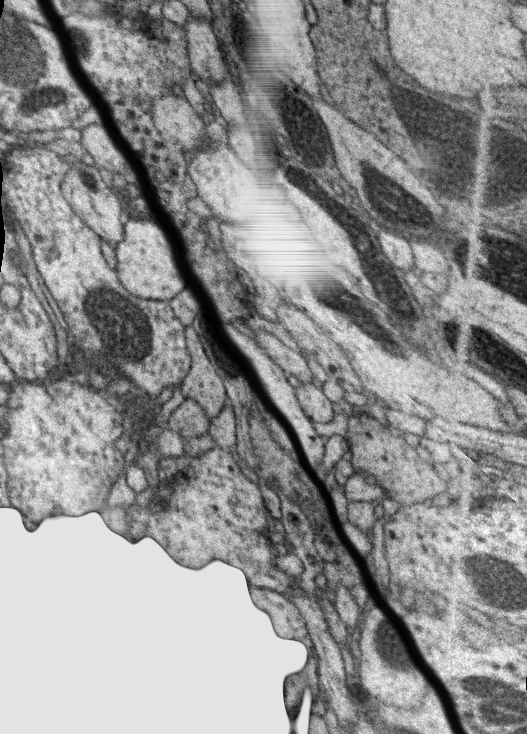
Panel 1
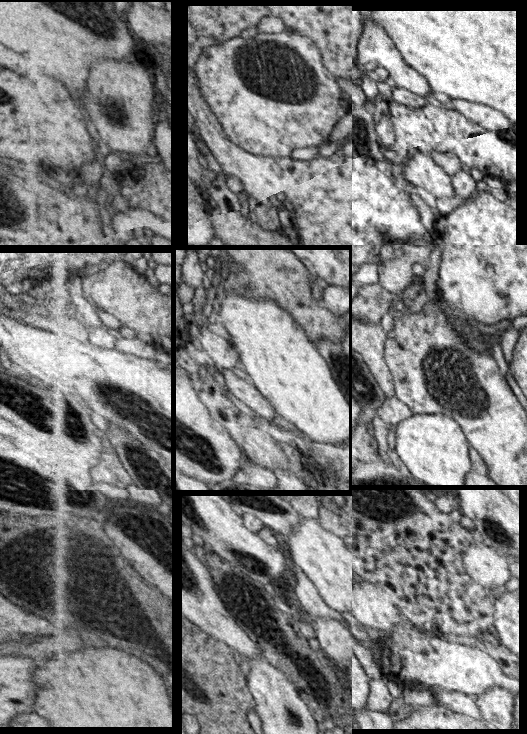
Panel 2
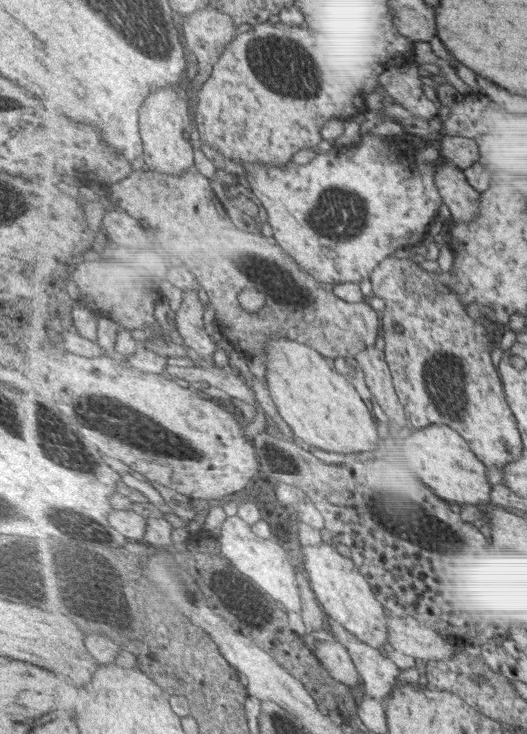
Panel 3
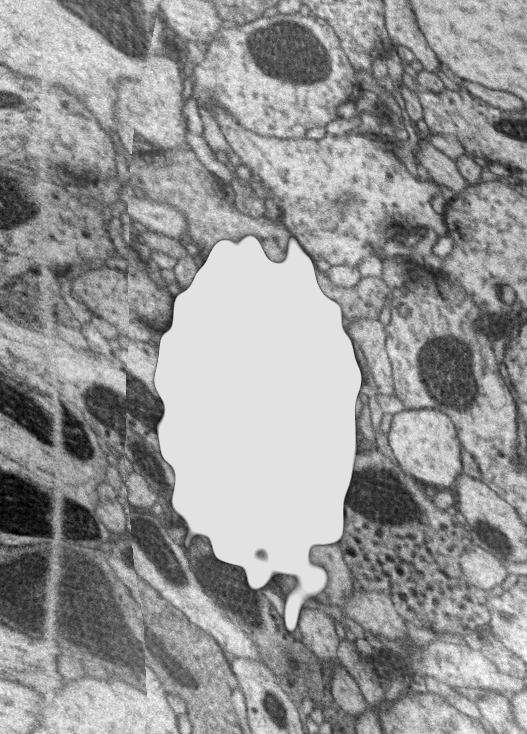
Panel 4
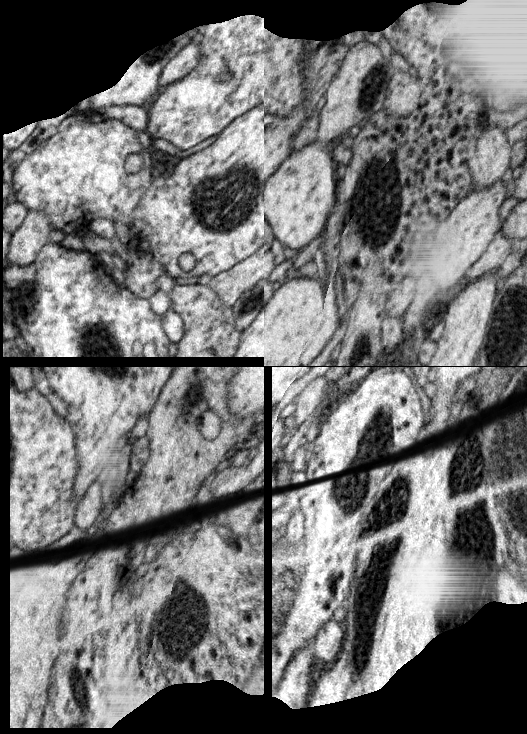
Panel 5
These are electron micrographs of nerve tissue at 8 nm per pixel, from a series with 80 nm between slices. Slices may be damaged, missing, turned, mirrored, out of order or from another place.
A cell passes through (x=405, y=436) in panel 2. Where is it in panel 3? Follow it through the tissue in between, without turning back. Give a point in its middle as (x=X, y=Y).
(x=442, y=460)

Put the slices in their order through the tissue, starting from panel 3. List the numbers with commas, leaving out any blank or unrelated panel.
3, 5, 4, 2, 1

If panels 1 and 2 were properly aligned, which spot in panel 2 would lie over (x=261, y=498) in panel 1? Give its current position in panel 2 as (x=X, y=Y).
(x=301, y=240)

